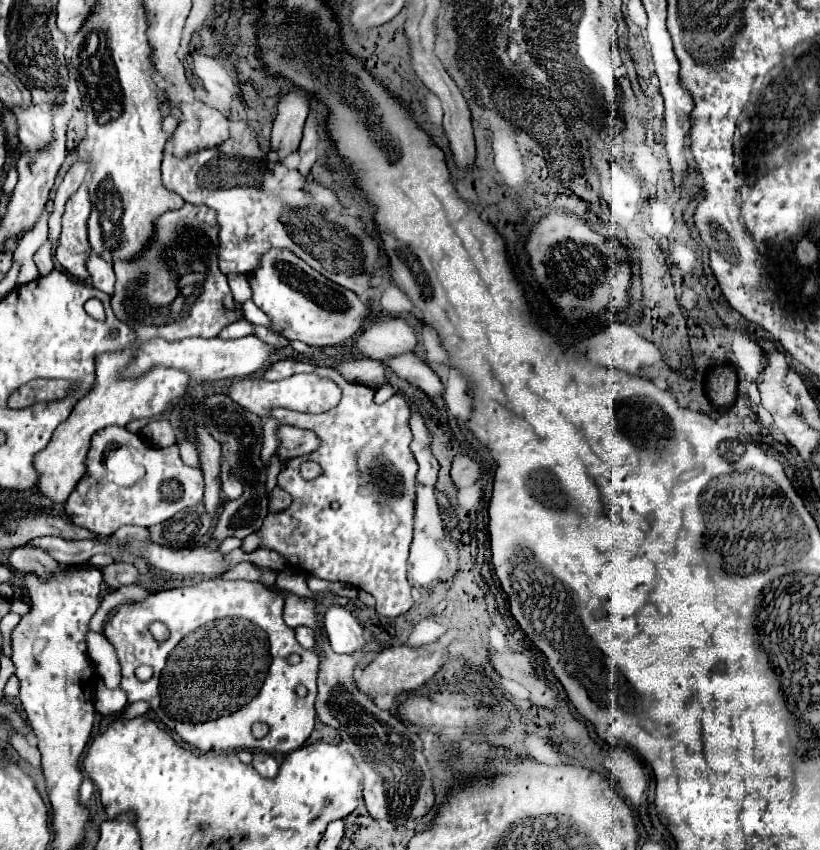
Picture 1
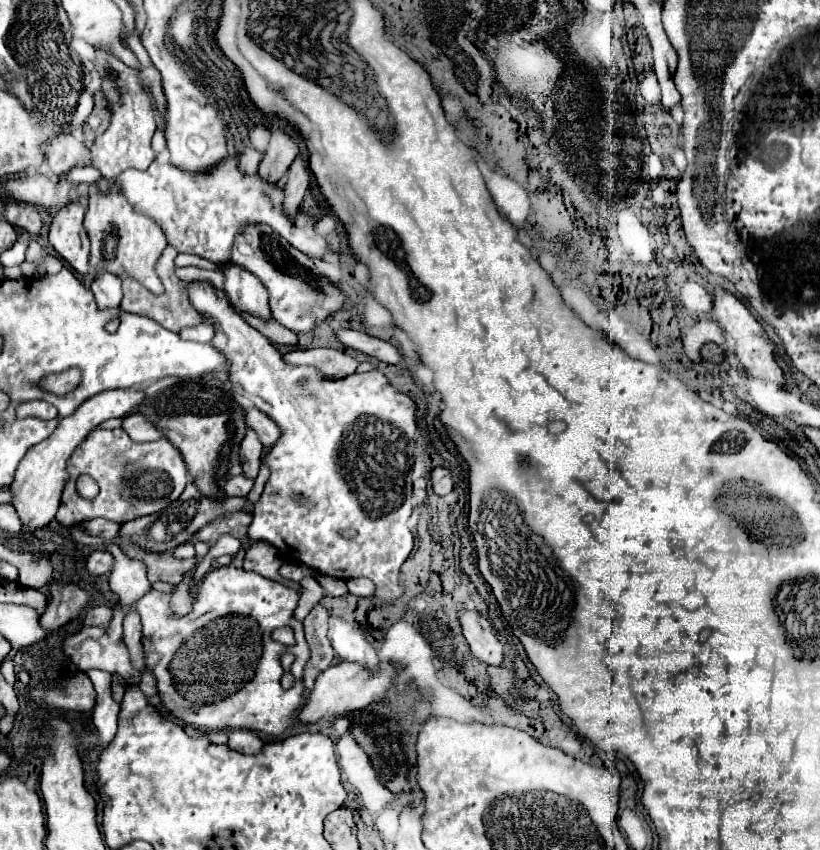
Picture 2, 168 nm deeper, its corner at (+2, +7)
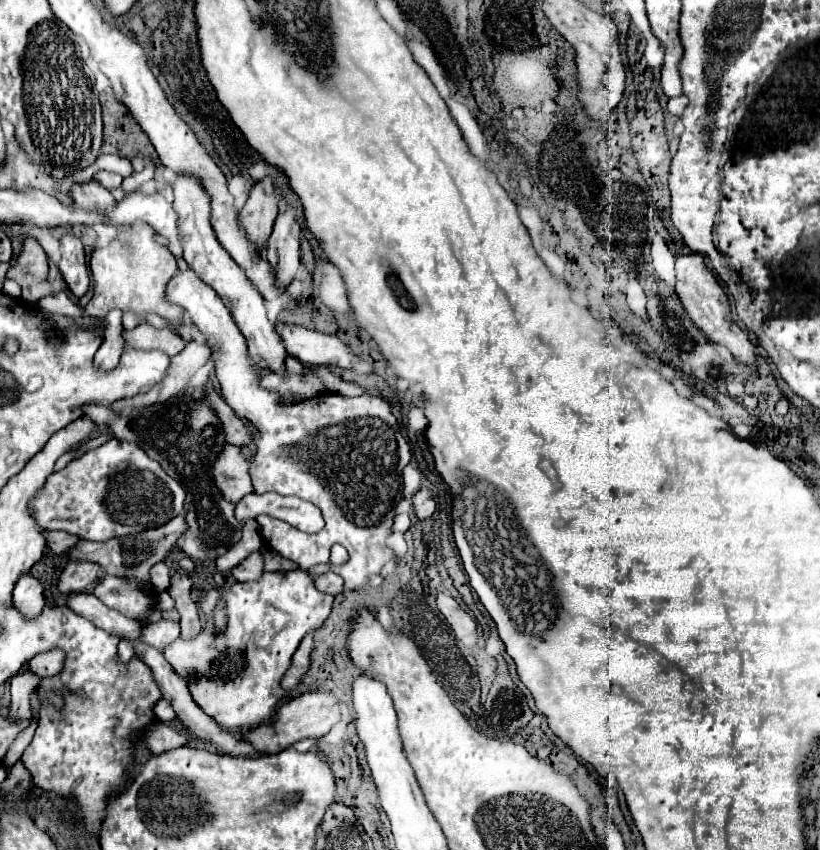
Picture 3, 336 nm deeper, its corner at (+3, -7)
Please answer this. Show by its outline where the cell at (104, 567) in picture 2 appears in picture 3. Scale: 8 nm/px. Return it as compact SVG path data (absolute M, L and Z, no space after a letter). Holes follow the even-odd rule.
M69 561L67 567L63 569L57 589L61 593L77 593L77 591L87 591L91 593L95 583L99 581L99 577L103 575L101 567L95 563L87 563L87 561Z

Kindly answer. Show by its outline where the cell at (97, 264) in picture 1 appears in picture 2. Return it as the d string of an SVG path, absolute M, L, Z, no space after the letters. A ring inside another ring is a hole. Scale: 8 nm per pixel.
M98 273L92 281L92 293L96 297L96 303L100 307L114 307L120 305L122 291L120 291L120 279L112 273Z

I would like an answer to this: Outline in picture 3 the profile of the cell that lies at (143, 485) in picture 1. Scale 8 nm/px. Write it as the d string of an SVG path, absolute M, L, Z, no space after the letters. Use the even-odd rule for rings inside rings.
M109 439L101 447L85 453L83 457L71 461L65 469L47 477L47 483L31 499L31 517L43 529L67 531L79 539L89 541L109 541L113 537L123 537L151 527L159 527L183 511L185 491L183 487L169 477L159 463L147 457L147 453L133 443L123 443L119 439Z

